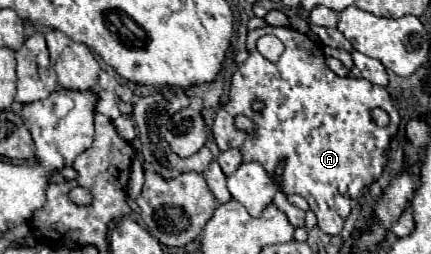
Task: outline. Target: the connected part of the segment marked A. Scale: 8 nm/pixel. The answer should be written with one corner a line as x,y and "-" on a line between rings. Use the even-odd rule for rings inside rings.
266,26
266,28
258,28
252,30
248,34
246,40
246,48
250,50
248,60
238,68
238,72
232,78
232,88
230,88
230,100
228,104
222,106
222,110
216,112
214,118
214,126
212,126
212,134
214,140
218,144
218,148
222,152
236,148
242,154
242,162
258,162
262,164
262,168
266,168
268,176
276,182
276,174
274,174
274,166
286,158
286,166
284,172
280,176
280,188
284,194
300,194
308,200
310,210
316,214
318,218
318,228
326,234
340,234
344,220
336,214
334,208
334,196
342,194
342,196
362,196
364,188
368,188
376,178
380,178
386,162
388,162
388,148
392,138
398,134
398,126
400,126
400,116
398,110
392,104
390,94
386,92
386,88
380,88
364,78
340,78
336,76
328,66
326,66
326,58
324,52
318,44
314,44
306,34
288,28
288,26
-
264,34
274,34
284,42
284,52
278,58
278,62
268,62
258,50
256,50
256,40
258,36
-
252,100
262,100
266,104
262,114
256,114
252,110
-
374,108
382,108
384,112
388,112
390,116
390,124
386,128
378,128
372,120
372,110
-
236,116
248,116
254,122
254,134
248,134
244,130
238,130
234,126
234,118

